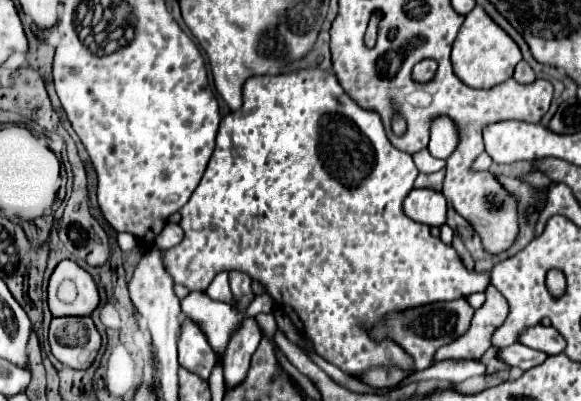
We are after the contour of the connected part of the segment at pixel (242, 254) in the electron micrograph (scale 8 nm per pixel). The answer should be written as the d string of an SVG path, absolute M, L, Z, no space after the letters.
M298 69L298 71L290 71L290 73L280 73L280 75L250 77L242 87L242 107L238 111L232 111L232 113L222 117L218 137L216 137L216 149L214 149L212 159L206 167L206 173L204 173L200 185L196 187L196 191L192 193L190 201L180 211L182 213L180 225L184 229L184 239L180 245L166 251L166 257L164 257L166 267L168 267L170 275L174 277L174 281L182 283L190 291L206 291L206 287L216 277L216 273L220 273L224 269L232 271L232 267L234 267L234 269L248 273L250 279L266 285L266 289L274 297L274 301L292 319L294 327L298 331L302 331L302 335L306 339L310 339L314 343L316 353L320 357L324 357L326 361L334 363L336 367L340 367L348 375L360 375L362 371L366 371L372 365L398 365L402 369L410 369L412 359L396 343L392 343L392 341L376 343L368 337L368 329L374 323L378 323L380 319L384 319L384 315L388 315L390 311L396 311L396 309L404 311L410 307L434 303L434 301L452 301L452 299L460 299L460 297L470 297L472 293L486 291L486 287L490 283L486 273L468 271L452 245L446 247L440 239L430 235L430 227L416 223L416 221L410 221L404 215L402 199L406 197L406 193L410 193L416 175L418 175L418 169L412 161L412 155L392 147L378 115L358 107L346 95L346 91L340 87L340 83L332 71Z

